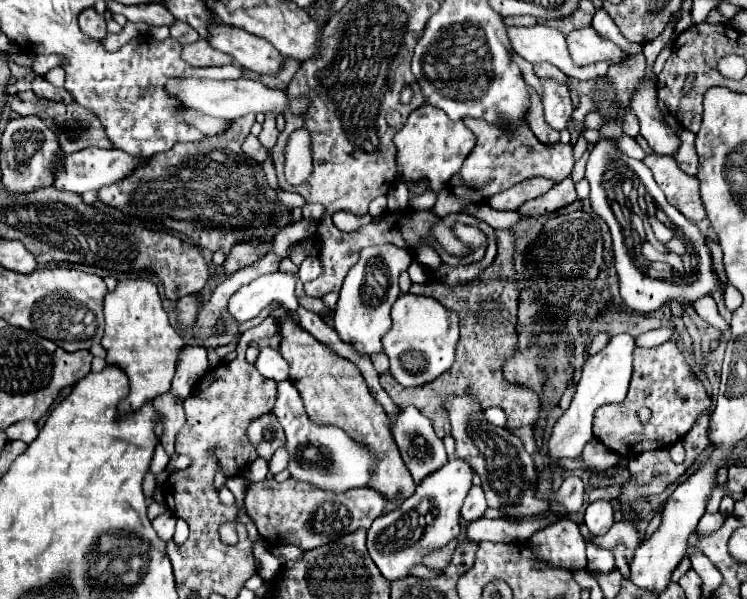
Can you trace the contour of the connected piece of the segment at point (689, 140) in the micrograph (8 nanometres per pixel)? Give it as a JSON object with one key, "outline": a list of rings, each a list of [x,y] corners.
{"outline":[[[684,127],[678,129],[678,135],[680,135],[682,145],[680,145],[680,151],[676,153],[676,163],[686,175],[696,175],[698,173],[698,155],[694,147],[696,135],[692,131],[686,131]]]}

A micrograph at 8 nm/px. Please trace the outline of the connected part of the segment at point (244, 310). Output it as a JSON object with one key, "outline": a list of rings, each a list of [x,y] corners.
{"outline":[[[274,271],[270,275],[262,275],[232,295],[228,303],[228,312],[236,321],[242,323],[256,317],[272,301],[280,301],[284,307],[296,311],[298,309],[298,301],[294,295],[296,283],[298,273]]]}

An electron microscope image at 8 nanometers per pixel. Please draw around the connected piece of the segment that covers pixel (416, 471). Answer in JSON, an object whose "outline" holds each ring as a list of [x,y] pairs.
{"outline":[[[404,407],[398,411],[396,419],[390,421],[390,431],[392,431],[392,439],[398,445],[398,451],[408,467],[408,471],[412,473],[414,483],[422,483],[428,475],[432,475],[434,471],[440,469],[440,465],[444,465],[448,461],[446,449],[442,439],[434,433],[432,421],[428,417],[424,417],[416,407]]]}

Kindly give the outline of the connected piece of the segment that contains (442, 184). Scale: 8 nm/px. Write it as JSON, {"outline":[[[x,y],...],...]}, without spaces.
{"outline":[[[422,105],[416,113],[408,117],[406,125],[394,137],[394,145],[398,151],[396,177],[402,183],[414,183],[414,185],[420,181],[428,181],[428,187],[432,191],[442,191],[448,187],[448,181],[452,179],[452,175],[460,171],[474,143],[476,143],[476,137],[472,135],[472,131],[468,131],[462,125],[462,121],[452,123],[452,119],[444,115],[444,111],[436,111],[436,107]]]}

